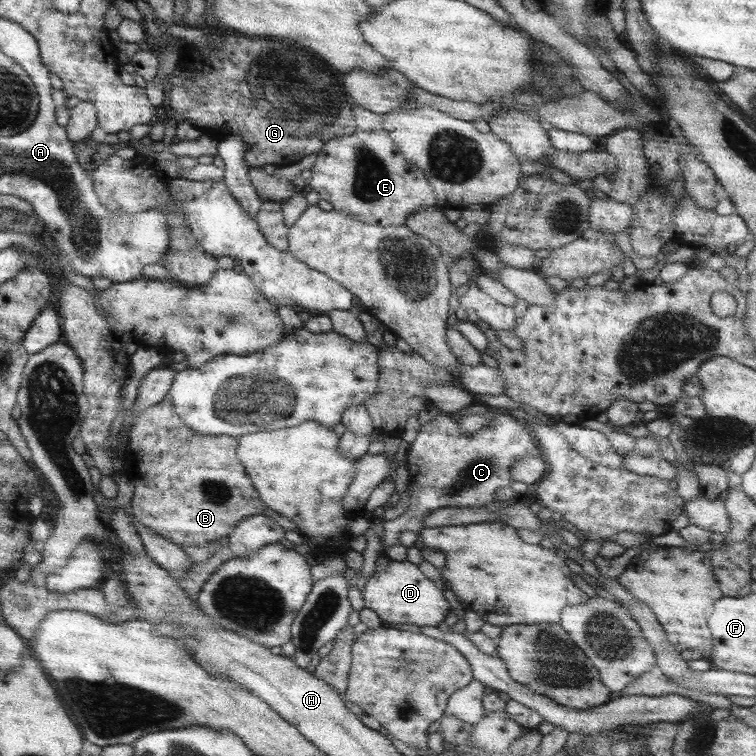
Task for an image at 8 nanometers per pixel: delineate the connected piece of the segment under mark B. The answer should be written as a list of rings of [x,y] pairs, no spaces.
[[[166,395],[157,405],[149,406],[138,416],[135,416],[132,425],[130,425],[129,430],[127,431],[127,436],[127,452],[130,451],[134,454],[134,458],[136,458],[136,470],[138,472],[134,477],[135,491],[131,501],[132,506],[130,506],[129,511],[134,519],[138,519],[138,522],[142,523],[146,529],[154,531],[156,535],[162,536],[162,538],[176,544],[178,547],[183,545],[204,547],[210,543],[222,541],[224,538],[226,539],[230,534],[230,531],[242,520],[254,517],[255,515],[265,515],[267,518],[274,521],[274,523],[278,524],[285,532],[298,532],[296,525],[294,525],[292,521],[284,519],[284,517],[278,515],[278,513],[274,513],[274,511],[268,509],[268,507],[264,507],[262,500],[258,499],[258,493],[256,493],[253,482],[250,480],[249,474],[246,474],[244,465],[237,457],[238,438],[228,435],[201,435],[194,432],[186,423],[183,423],[183,420],[174,412],[174,407],[171,405],[171,400],[168,395]]]

